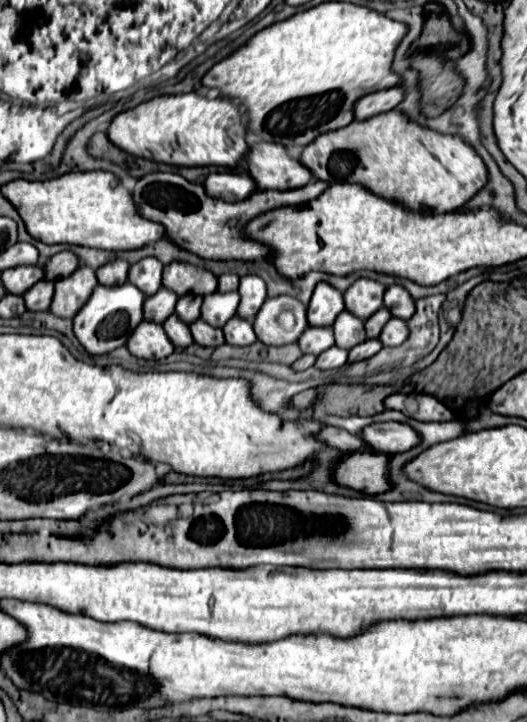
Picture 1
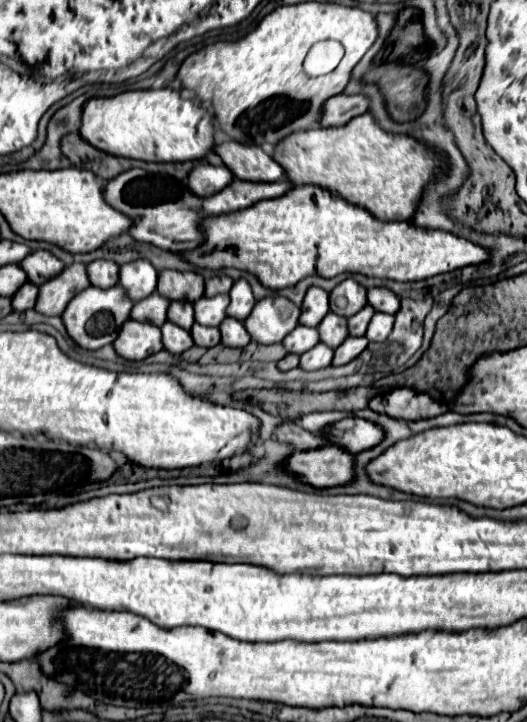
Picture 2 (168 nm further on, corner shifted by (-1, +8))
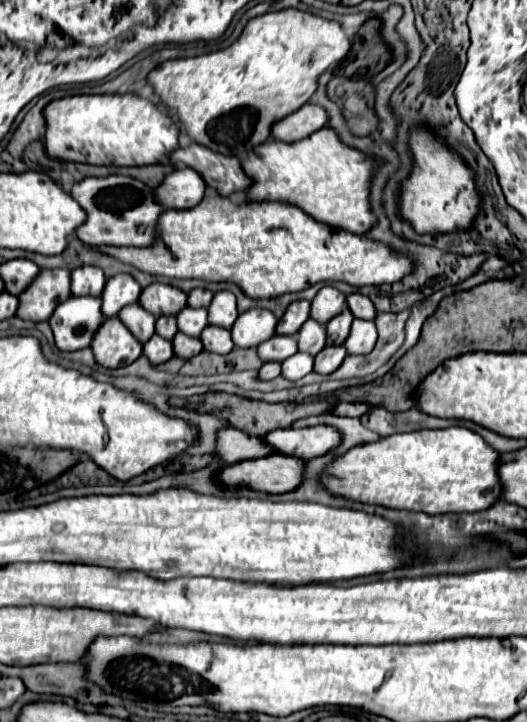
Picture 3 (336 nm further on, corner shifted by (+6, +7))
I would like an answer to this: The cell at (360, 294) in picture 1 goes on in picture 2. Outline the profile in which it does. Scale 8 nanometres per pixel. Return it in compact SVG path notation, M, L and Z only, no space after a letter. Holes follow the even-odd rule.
M348 278L330 292L330 310L336 312L338 316L350 318L368 304L366 296L368 290L362 284L358 284L354 278Z

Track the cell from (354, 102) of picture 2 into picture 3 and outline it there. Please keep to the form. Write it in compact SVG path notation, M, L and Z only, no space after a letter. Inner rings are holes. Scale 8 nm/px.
M307 103L291 117L285 117L285 121L277 121L277 125L273 125L271 137L281 141L299 141L309 137L313 131L325 127L325 123L327 123L325 109Z

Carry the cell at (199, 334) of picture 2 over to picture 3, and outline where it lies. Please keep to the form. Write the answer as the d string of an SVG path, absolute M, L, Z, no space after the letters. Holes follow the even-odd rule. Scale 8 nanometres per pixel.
M177 333L177 337L173 337L171 345L173 345L173 355L181 357L181 359L191 359L203 351L203 343L197 337L189 337L185 333Z

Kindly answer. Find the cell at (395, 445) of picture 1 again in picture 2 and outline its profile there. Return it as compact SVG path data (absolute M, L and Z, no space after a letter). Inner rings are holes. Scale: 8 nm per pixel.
M348 416L340 422L334 422L324 430L330 444L340 444L350 454L358 454L378 446L384 440L384 428L356 416Z

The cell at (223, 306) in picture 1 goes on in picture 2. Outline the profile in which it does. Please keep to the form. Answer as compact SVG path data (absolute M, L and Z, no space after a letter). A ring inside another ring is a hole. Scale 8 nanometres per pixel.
M216 294L212 298L202 296L194 302L194 318L204 326L220 326L226 318L226 308L230 304L228 294Z

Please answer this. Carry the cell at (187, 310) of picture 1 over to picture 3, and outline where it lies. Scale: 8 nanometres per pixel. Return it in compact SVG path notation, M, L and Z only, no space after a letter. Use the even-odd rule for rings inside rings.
M163 315L163 317L159 317L157 323L155 323L155 333L161 335L161 337L165 337L167 341L171 341L171 339L175 337L175 333L177 333L175 317L173 317L173 315Z

